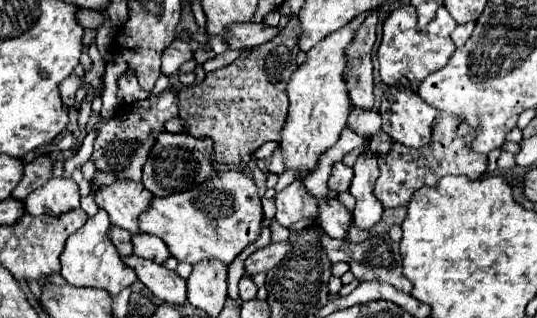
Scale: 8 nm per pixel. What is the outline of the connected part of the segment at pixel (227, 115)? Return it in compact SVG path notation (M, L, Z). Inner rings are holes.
M292 17L276 39L260 45L252 55L242 55L234 63L206 73L202 83L178 91L178 115L186 121L186 133L214 139L212 159L216 163L240 163L242 155L254 153L268 141L280 141L280 131L288 115L286 85L298 67L298 39L300 19Z

